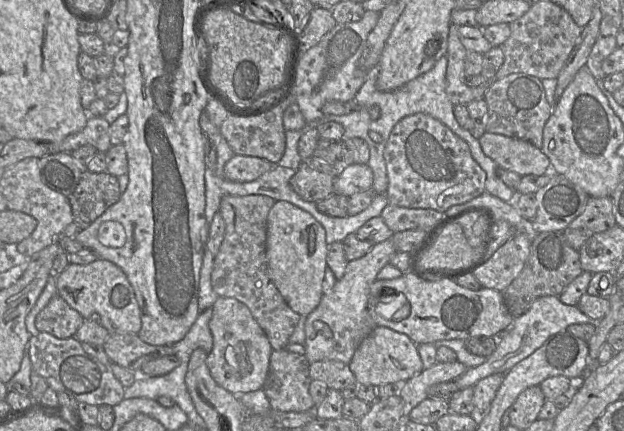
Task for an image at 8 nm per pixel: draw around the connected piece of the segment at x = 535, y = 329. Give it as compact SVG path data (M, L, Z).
M559 296L539 297L533 302L528 311L519 317L513 318L511 327L498 337L496 350L487 357L483 364L468 367L468 369L454 381L456 381L460 389L473 387L478 381L489 375L506 373L519 361L531 355L548 338L561 331L566 331L568 326L590 323L597 327L599 321L600 320L594 320L585 315L578 306L562 303Z

